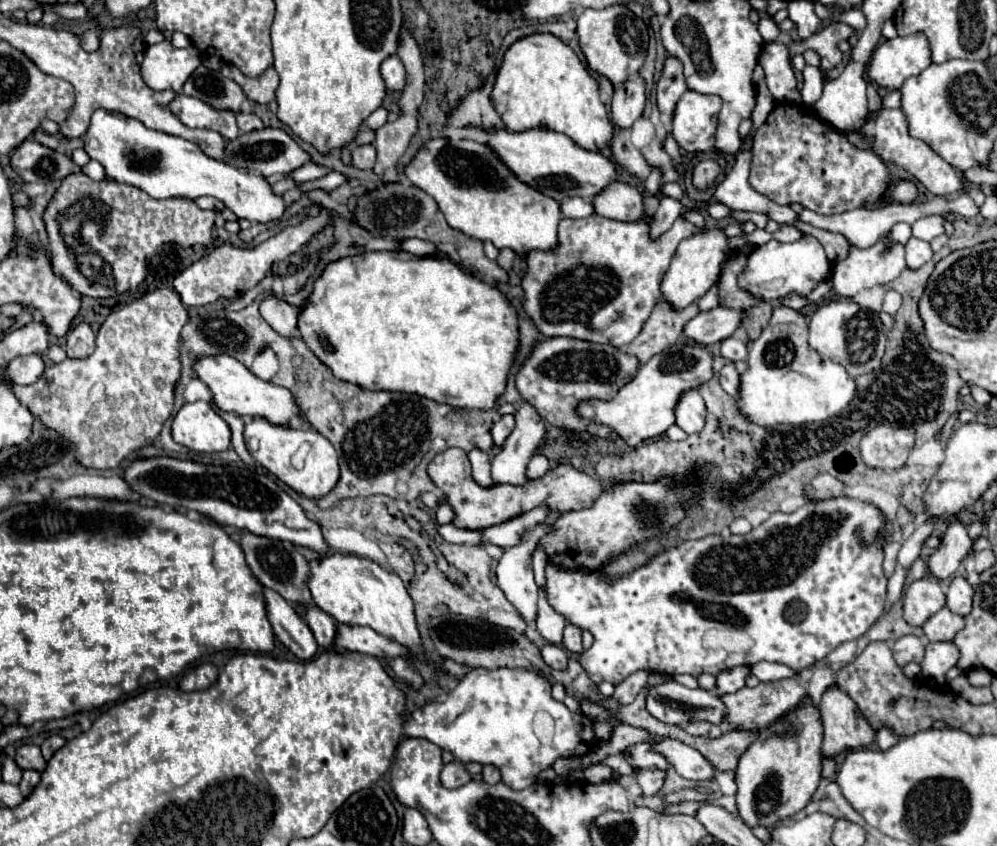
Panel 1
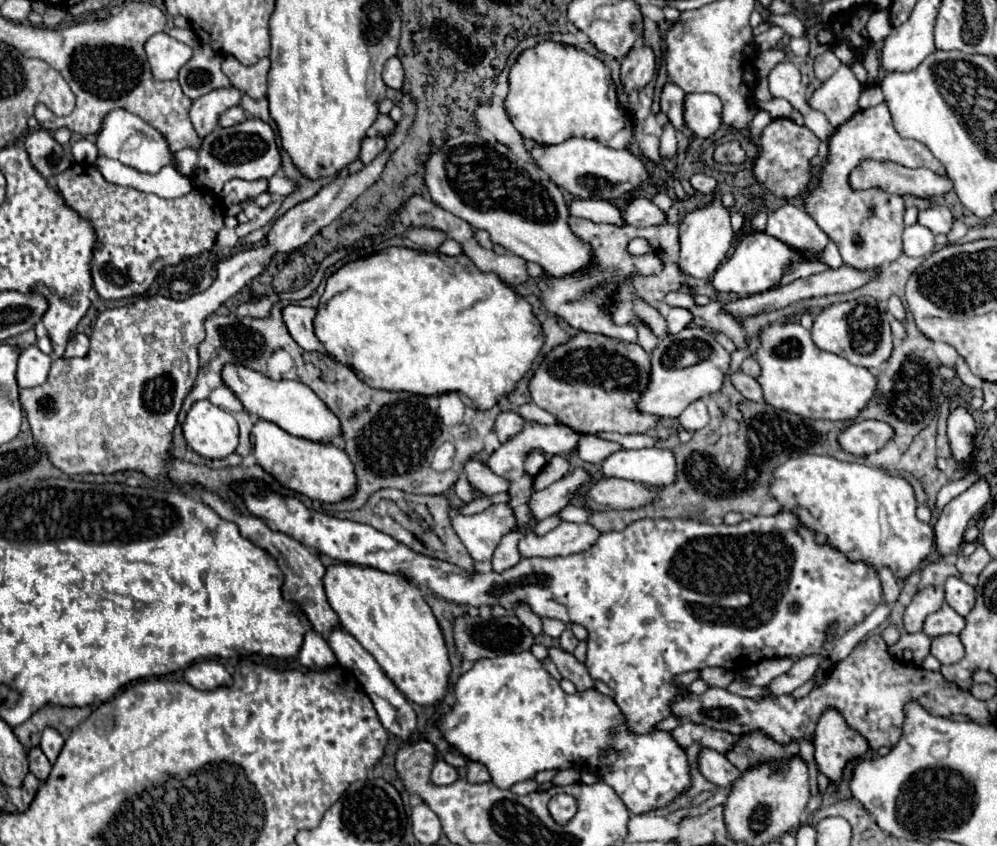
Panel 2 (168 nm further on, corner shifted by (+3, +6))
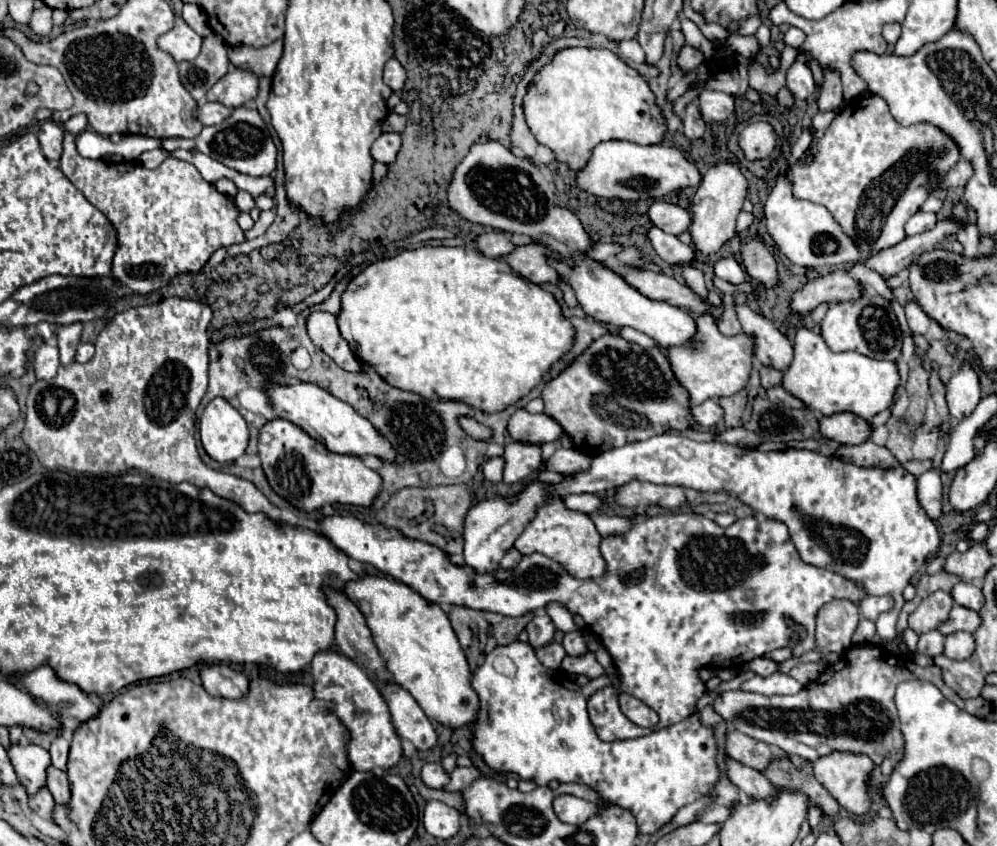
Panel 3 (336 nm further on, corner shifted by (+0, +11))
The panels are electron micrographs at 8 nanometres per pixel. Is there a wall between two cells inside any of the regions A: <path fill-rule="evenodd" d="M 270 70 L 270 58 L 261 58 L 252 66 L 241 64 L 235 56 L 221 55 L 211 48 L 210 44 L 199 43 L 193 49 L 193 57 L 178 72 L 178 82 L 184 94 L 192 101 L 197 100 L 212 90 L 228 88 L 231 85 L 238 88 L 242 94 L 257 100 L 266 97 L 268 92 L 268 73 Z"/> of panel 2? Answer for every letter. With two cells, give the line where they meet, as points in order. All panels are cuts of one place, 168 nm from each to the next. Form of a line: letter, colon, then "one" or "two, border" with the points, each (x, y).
A: two, border (223, 56), (221, 58), (221, 71), (232, 84)

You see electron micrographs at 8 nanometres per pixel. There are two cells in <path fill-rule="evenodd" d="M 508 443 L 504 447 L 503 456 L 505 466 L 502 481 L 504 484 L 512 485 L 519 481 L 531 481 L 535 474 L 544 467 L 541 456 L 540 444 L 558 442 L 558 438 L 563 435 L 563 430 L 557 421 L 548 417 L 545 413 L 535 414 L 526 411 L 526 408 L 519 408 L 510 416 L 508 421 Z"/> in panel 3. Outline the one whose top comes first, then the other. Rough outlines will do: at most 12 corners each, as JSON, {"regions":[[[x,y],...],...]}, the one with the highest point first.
{"regions":[[[519,408],[510,416],[511,442],[558,442],[563,430],[545,413]],[[540,444],[504,447],[502,481],[531,481],[544,467]]]}

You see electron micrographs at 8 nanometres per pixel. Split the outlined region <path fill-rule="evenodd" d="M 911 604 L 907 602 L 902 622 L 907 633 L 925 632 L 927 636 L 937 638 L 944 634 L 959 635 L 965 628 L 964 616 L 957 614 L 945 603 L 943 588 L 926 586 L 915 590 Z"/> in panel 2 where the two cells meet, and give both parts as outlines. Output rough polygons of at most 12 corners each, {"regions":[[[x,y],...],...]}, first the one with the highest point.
{"regions":[[[943,588],[915,590],[902,622],[907,633],[922,632],[924,622],[945,603]],[[949,604],[927,616],[922,632],[931,639],[959,635],[965,625]]]}

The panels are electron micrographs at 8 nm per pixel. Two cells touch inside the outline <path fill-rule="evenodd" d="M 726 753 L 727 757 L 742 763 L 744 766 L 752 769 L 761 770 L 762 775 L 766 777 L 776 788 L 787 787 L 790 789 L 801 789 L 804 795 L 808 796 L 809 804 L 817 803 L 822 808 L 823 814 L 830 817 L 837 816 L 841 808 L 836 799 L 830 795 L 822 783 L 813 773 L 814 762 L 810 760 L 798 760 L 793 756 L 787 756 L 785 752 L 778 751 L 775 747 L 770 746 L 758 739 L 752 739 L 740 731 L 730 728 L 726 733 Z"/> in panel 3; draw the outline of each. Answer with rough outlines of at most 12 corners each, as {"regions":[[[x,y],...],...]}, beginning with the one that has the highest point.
{"regions":[[[732,728],[727,757],[764,770],[785,752]],[[777,755],[761,772],[776,788],[801,789],[837,816],[841,806],[816,779],[813,761]]]}

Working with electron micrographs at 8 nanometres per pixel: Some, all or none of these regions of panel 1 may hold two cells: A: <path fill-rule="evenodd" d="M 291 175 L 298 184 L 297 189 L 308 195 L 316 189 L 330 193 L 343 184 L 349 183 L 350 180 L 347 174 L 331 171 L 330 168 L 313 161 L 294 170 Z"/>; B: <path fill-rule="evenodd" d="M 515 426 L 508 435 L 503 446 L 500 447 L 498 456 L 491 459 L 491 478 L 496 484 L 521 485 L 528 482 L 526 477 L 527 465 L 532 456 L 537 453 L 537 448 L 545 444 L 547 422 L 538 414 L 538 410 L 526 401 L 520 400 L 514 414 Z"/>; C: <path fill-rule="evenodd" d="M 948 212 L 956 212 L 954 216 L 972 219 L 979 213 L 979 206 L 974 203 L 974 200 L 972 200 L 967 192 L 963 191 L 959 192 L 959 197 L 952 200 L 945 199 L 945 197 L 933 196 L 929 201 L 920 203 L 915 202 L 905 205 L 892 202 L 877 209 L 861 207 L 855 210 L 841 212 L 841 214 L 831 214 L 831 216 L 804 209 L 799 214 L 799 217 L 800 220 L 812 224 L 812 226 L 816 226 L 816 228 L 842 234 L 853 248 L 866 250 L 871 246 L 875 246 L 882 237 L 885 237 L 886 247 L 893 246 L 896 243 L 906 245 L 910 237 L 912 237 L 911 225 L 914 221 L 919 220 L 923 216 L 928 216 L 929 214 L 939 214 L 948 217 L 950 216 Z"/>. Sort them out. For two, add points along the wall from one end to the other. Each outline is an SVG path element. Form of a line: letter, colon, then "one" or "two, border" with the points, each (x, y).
A: two, border (330, 172), (318, 179), (303, 181), (298, 185)
B: one
C: two, border (910, 225), (906, 222), (898, 221), (886, 233), (885, 237)

